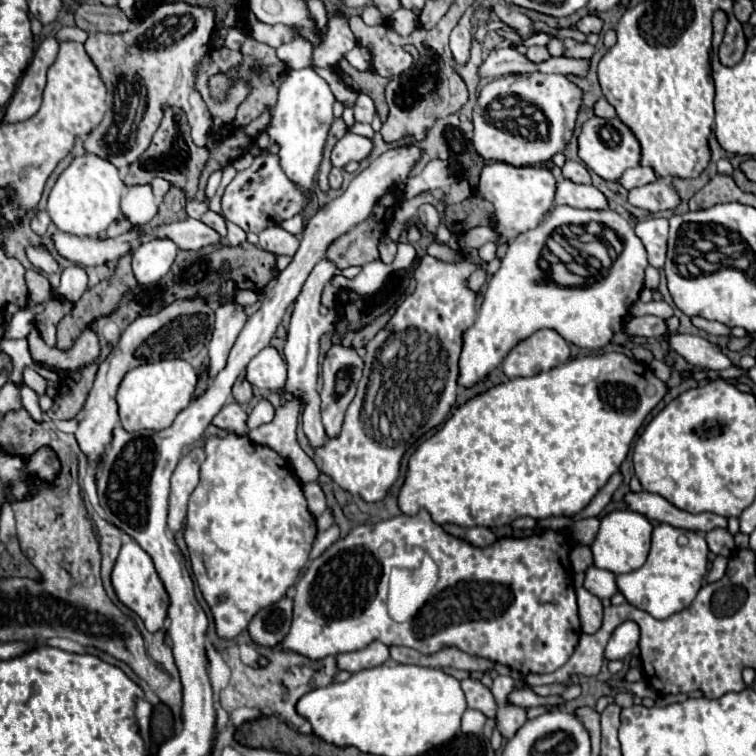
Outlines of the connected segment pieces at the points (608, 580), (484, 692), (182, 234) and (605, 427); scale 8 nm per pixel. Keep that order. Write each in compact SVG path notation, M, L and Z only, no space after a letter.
M591 565L585 573L585 589L599 599L611 599L619 593L615 583L615 573Z
M465 679L465 681L461 681L461 689L465 691L467 705L471 709L477 709L477 711L485 713L487 717L495 717L495 709L497 709L495 699L493 699L491 691L481 681Z
M183 219L169 225L161 225L155 231L155 237L169 237L177 243L179 249L185 249L185 251L195 251L205 245L221 243L221 235L199 219Z
M603 353L597 357L579 357L579 359L571 359L563 365L557 365L549 371L541 371L533 377L517 377L517 379L509 379L507 383L495 385L489 391L471 397L469 401L465 401L443 425L441 429L431 435L429 439L425 439L417 451L411 455L409 465L407 465L407 477L405 483L399 491L397 503L399 509L405 515L415 515L421 507L425 507L433 521L443 525L443 523L455 523L461 527L475 527L475 525L483 525L483 527L503 527L513 523L517 517L533 517L533 519L545 519L545 517L561 517L561 515L577 515L581 513L591 499L597 495L597 491L609 481L609 477L619 471L619 465L623 463L623 459L627 457L627 451L639 431L639 427L643 425L643 419L651 413L651 409L667 395L667 385L657 379L653 375L653 371L649 367L643 367L637 361L631 361L629 357L625 357L623 353Z

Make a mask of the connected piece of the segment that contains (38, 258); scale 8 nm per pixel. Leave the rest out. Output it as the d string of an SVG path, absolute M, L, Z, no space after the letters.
M31 245L31 247L27 247L27 259L29 259L37 269L41 269L43 273L57 273L57 271L59 271L57 261L55 261L53 255L45 249L45 245Z

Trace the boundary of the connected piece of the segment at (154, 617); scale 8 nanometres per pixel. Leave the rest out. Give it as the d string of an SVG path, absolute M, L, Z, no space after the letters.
M131 541L131 543L125 543L121 547L121 553L119 553L117 563L113 567L111 581L113 581L117 597L145 621L145 625L147 625L147 629L151 633L159 631L163 627L163 621L167 617L169 597L167 597L165 587L163 587L163 583L161 583L155 567L153 567L151 557L141 549L141 545L137 545L135 541Z

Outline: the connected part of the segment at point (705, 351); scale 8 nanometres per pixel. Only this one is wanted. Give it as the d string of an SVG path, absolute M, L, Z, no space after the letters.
M677 333L669 339L669 343L691 365L701 365L707 369L727 369L727 367L735 365L731 359L727 359L725 353L721 353L719 347L707 343L703 337L697 337L697 335L679 335Z

